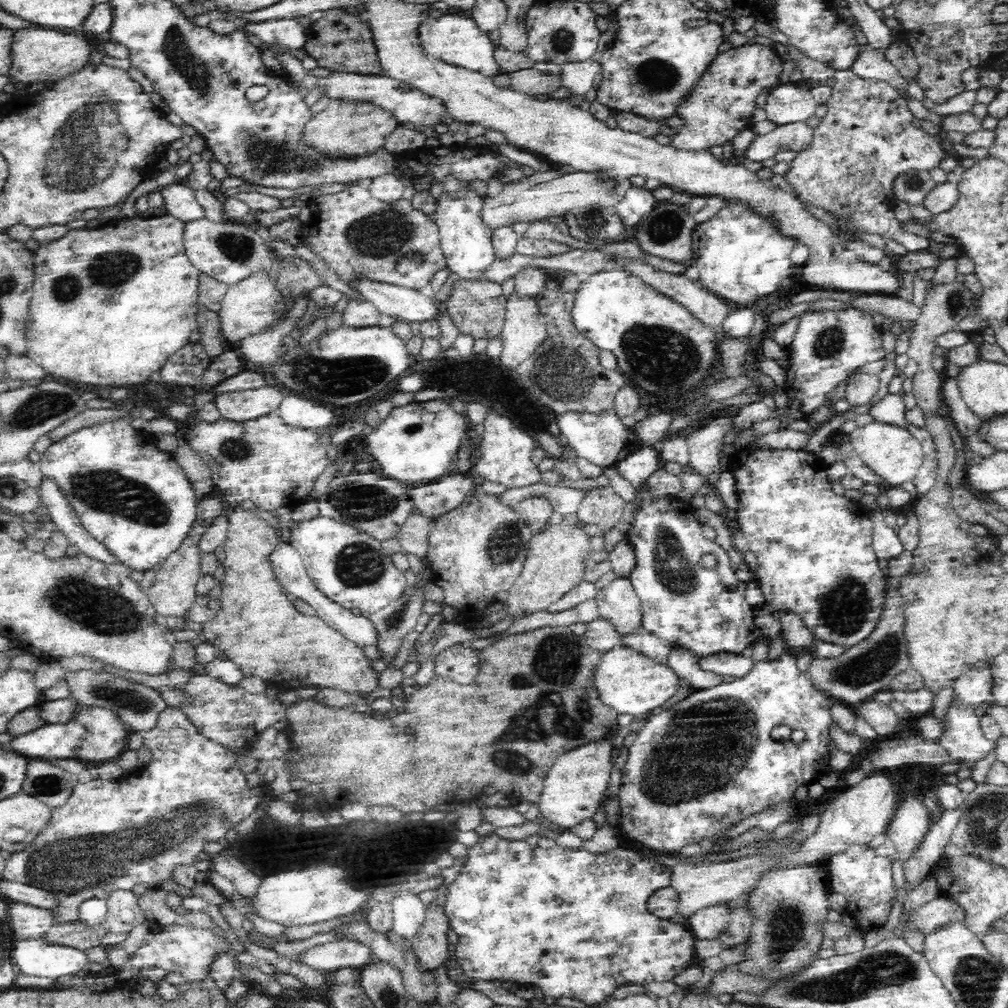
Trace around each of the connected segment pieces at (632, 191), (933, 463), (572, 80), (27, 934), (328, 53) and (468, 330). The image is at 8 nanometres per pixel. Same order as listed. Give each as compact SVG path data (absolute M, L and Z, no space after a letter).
M631 186L622 201L616 204L615 211L622 219L628 232L632 232L635 230L635 225L643 219L643 216L654 210L657 204L652 190Z
M907 423L907 430L919 441L923 448L923 464L919 474L914 478L917 497L926 494L932 488L938 478L940 470L938 463L938 454L931 433L926 428L918 428Z
M594 59L560 64L561 86L573 94L585 95L594 86L594 80L602 75L599 62Z
M8 902L7 910L13 930L13 941L41 940L56 922L50 910L40 909L28 903Z
M344 9L323 11L322 17L306 29L306 36L306 44L303 48L308 56L318 61L322 69L328 69L330 72L387 75L378 57L373 30L365 17L360 14L350 14Z
M459 279L453 282L451 292L444 302L447 317L453 320L460 333L468 334L474 340L490 340L500 336L506 312L504 295L486 298L484 288L476 286L472 280Z

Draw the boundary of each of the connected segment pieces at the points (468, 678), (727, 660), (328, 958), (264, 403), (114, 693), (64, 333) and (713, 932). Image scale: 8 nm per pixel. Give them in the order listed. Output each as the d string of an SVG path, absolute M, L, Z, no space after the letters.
M458 644L438 653L433 664L436 676L446 677L460 685L474 683L478 675L476 651Z
M720 653L707 657L699 657L699 665L702 667L702 670L707 670L720 676L731 676L735 679L746 676L753 664L754 661L743 656L742 653Z
M338 940L306 950L300 960L320 973L331 973L346 967L358 969L376 959L368 946Z
M270 382L251 390L230 392L214 399L221 413L221 419L233 422L247 422L270 415L279 408L284 394L272 388Z
M82 670L77 672L68 671L65 680L71 690L71 698L82 705L92 707L104 707L114 712L114 715L124 723L131 731L145 733L152 730L158 722L159 714L166 708L167 702L161 697L161 693L152 688L120 678L112 672L95 672Z
M162 214L156 217L131 217L104 224L94 229L71 229L62 238L51 243L41 243L34 251L35 278L31 290L29 315L26 322L26 352L25 355L36 361L48 374L52 374L60 381L71 380L80 384L92 384L92 386L128 386L139 385L144 382L152 372L164 366L164 362L180 350L184 344L188 344L190 334L199 325L197 322L199 302L199 278L201 272L190 262L186 254L183 241L185 222L174 216Z
M726 903L708 906L690 916L686 927L696 940L716 940L721 934L720 930L728 924L728 916L731 912Z

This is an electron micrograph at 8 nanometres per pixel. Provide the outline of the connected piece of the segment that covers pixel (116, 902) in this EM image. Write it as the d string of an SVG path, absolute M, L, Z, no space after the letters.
M114 890L106 899L108 913L105 919L111 932L130 932L146 922L144 912L137 904L137 897L130 890Z

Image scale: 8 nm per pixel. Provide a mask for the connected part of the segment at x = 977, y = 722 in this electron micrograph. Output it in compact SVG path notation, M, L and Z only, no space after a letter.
M954 689L951 702L946 710L944 731L936 743L950 757L951 762L962 762L972 769L972 764L985 758L993 750L994 742L989 741L981 729L981 718L974 712L976 706L965 702Z

